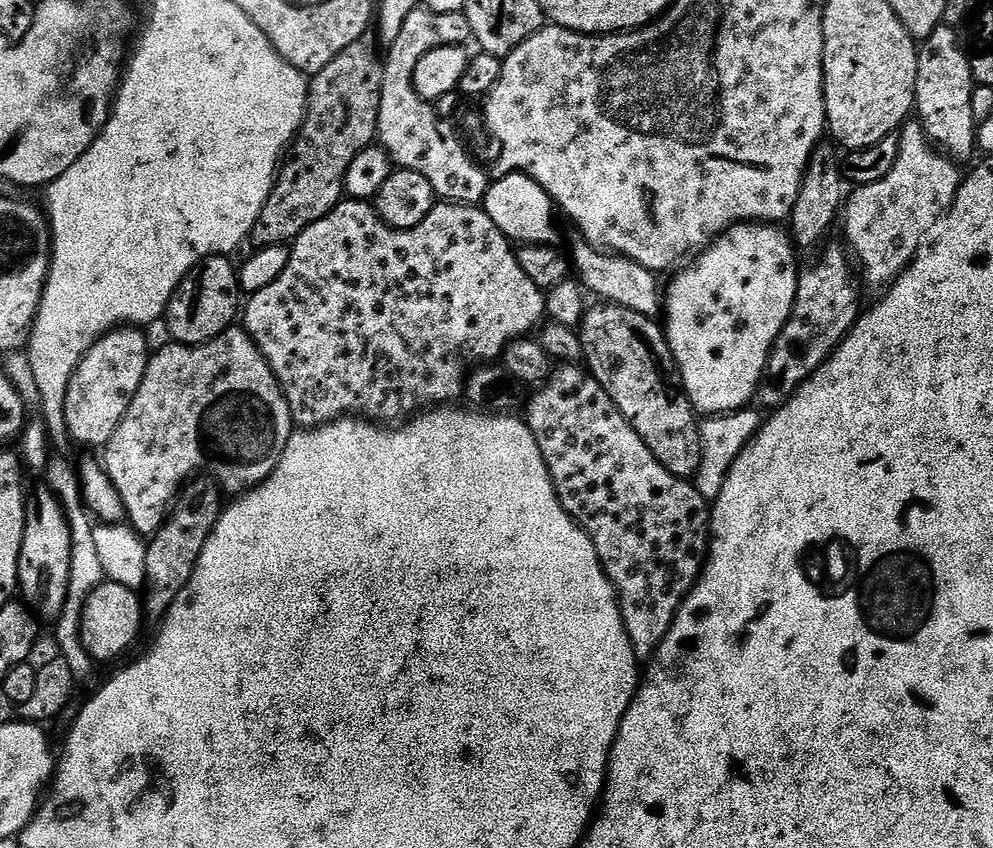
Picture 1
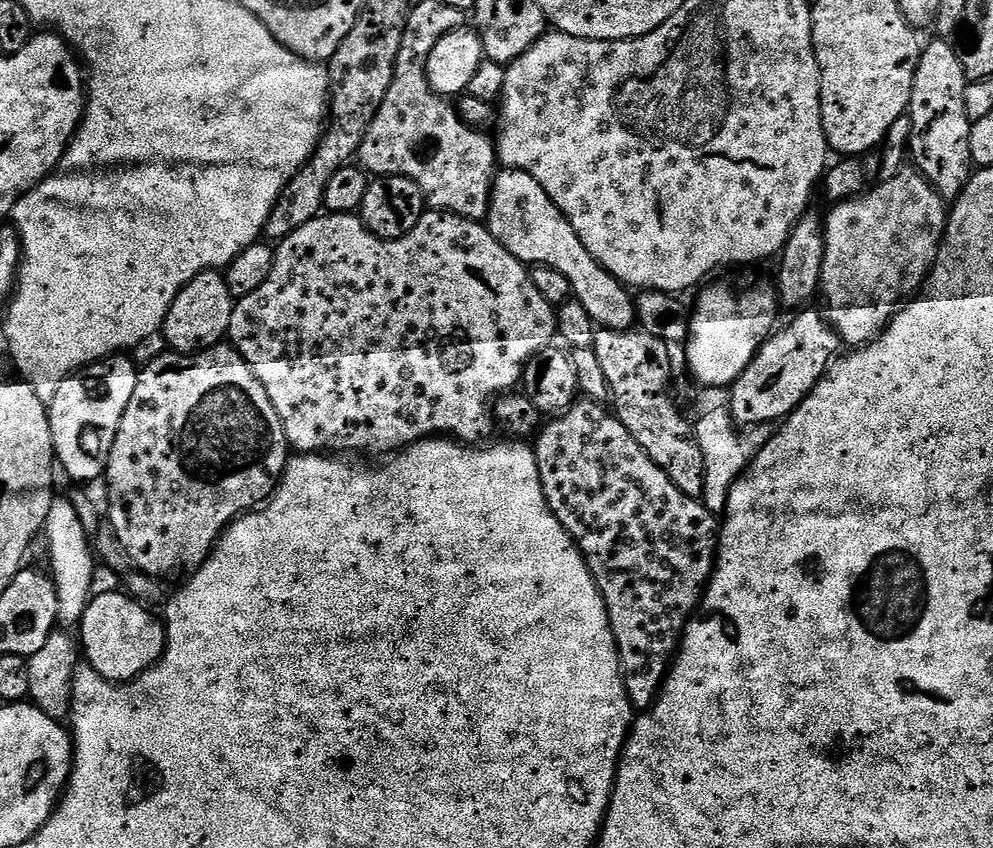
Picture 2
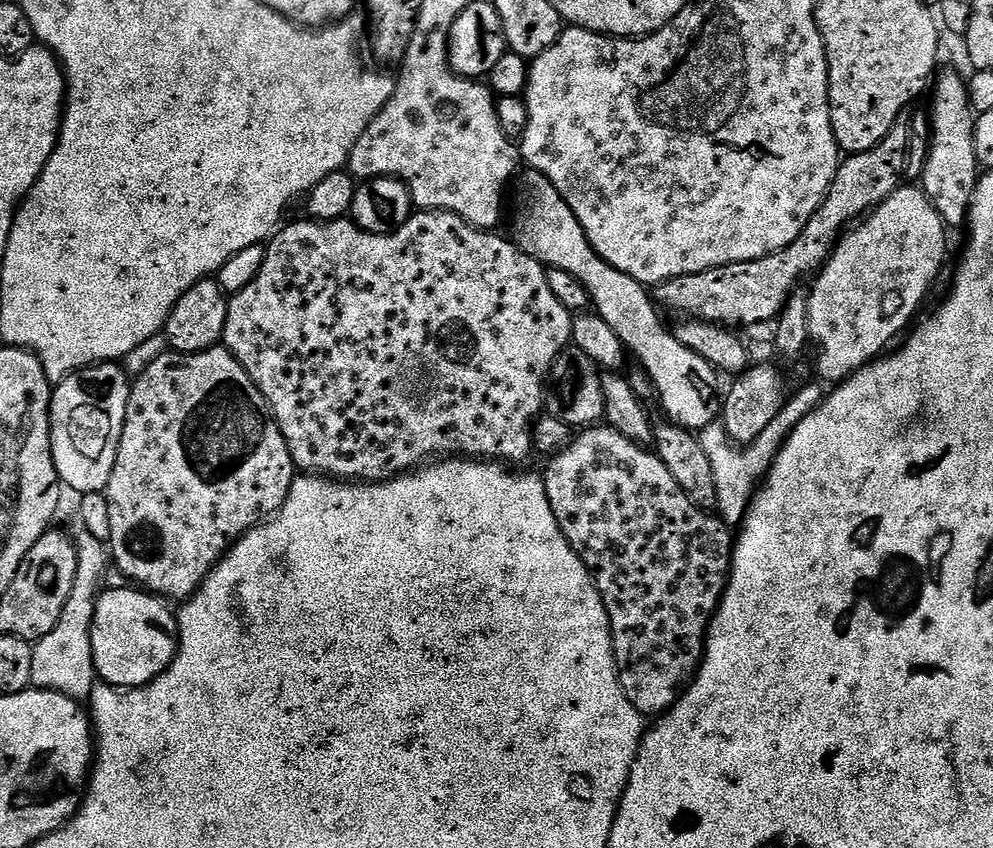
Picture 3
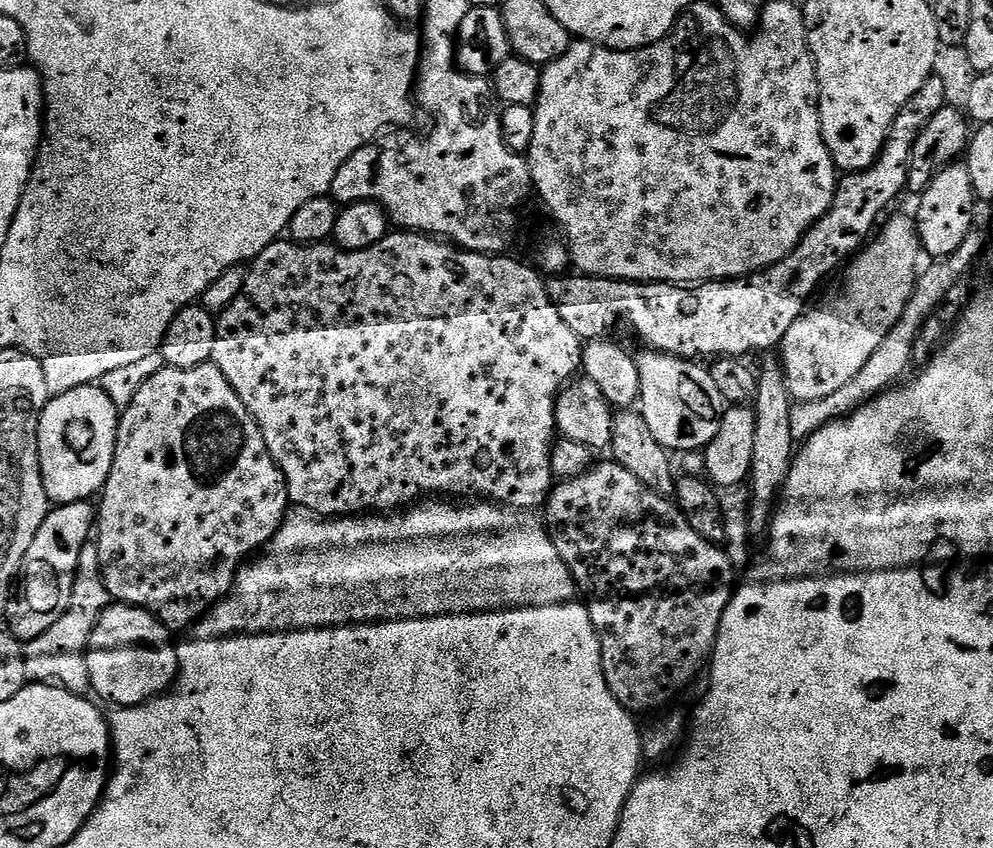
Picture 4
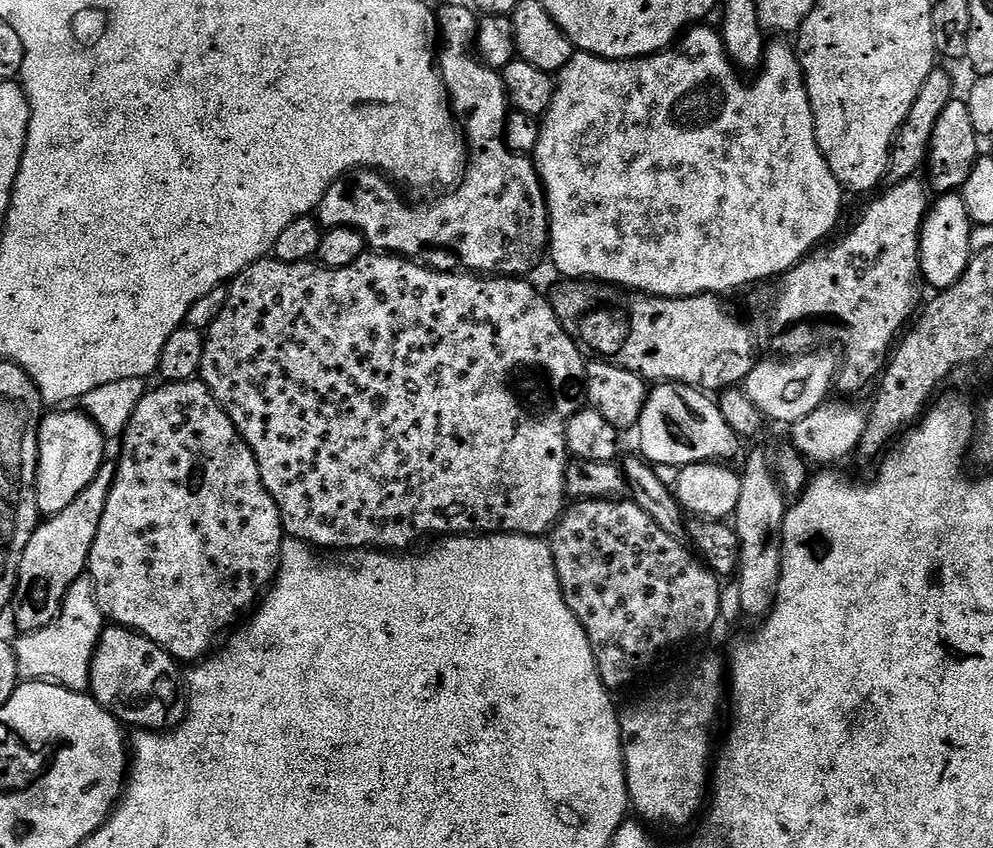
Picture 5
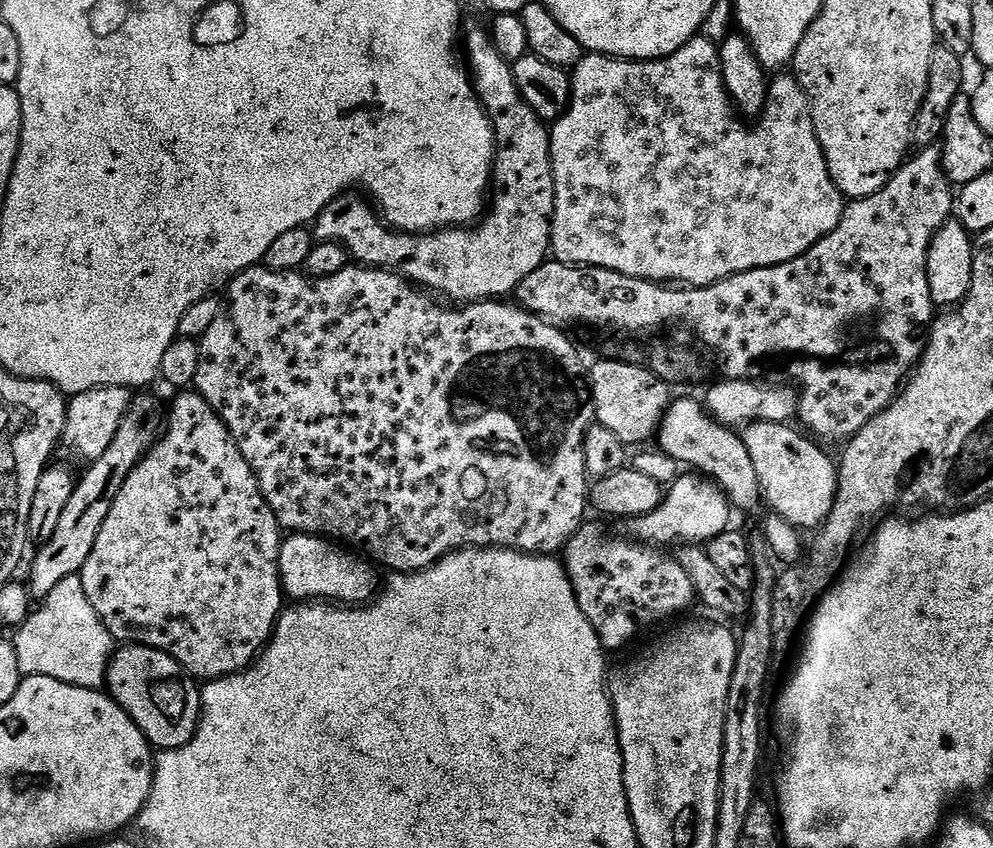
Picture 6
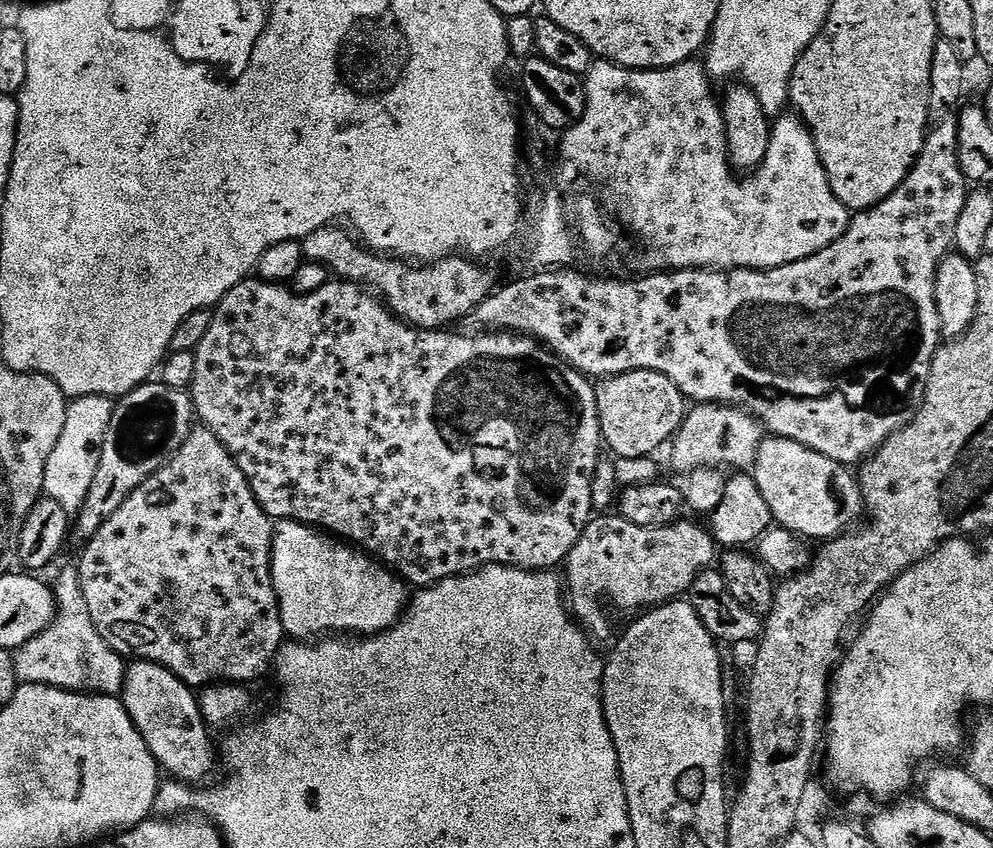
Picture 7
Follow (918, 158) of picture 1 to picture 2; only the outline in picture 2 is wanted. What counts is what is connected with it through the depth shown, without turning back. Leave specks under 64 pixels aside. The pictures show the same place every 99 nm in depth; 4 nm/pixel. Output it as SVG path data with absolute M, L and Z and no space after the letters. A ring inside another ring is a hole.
M903 172L881 179L877 188L869 187L858 196L841 199L837 203L840 205L826 216L824 241L827 246L826 258L822 262L820 292L822 300L824 296L828 303L828 323L835 328L845 345L852 344L848 346L863 346L876 339L902 305L923 289L925 280L932 273L940 243L944 241L949 214L944 197L936 193L925 176L911 176Z

